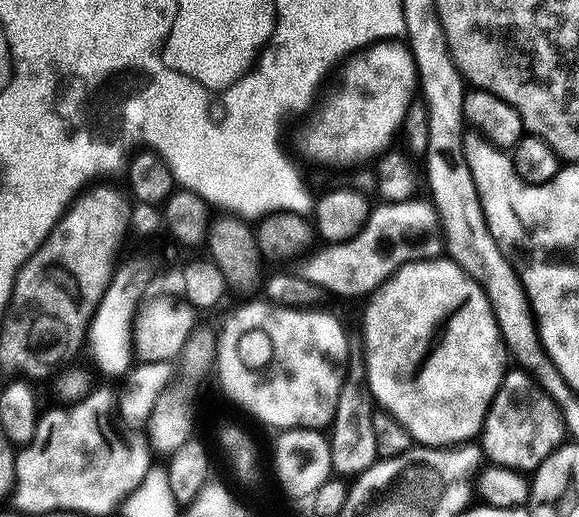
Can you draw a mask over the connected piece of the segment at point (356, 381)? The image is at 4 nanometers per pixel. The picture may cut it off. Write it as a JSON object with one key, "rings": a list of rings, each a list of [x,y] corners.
{"rings":[[[352,330],[348,332],[348,366],[328,436],[330,462],[337,477],[358,477],[377,463],[378,457],[374,450],[374,414],[377,410],[372,392],[368,388],[368,375],[364,365],[364,337],[359,331]]]}

